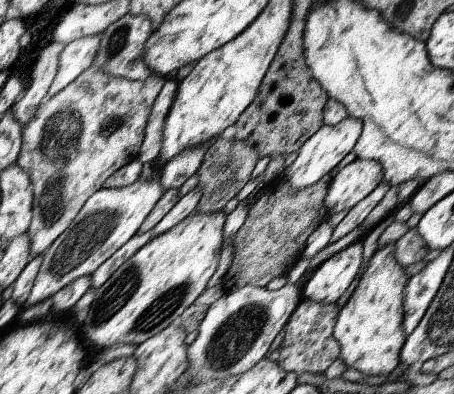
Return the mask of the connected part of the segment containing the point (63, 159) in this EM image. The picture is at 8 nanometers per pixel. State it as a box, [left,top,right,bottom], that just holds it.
[17,66,167,257]

